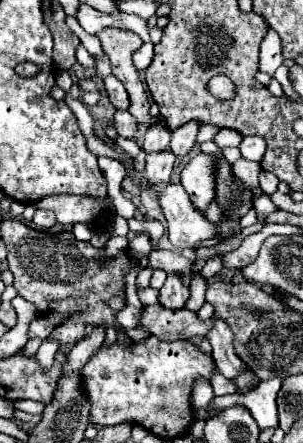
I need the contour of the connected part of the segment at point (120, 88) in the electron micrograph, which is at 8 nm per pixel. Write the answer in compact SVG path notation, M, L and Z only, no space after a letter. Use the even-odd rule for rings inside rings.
M108 75L104 79L104 85L108 91L108 99L116 109L128 109L130 107L130 99L128 99L128 93L126 93L122 81L118 81L114 75Z

